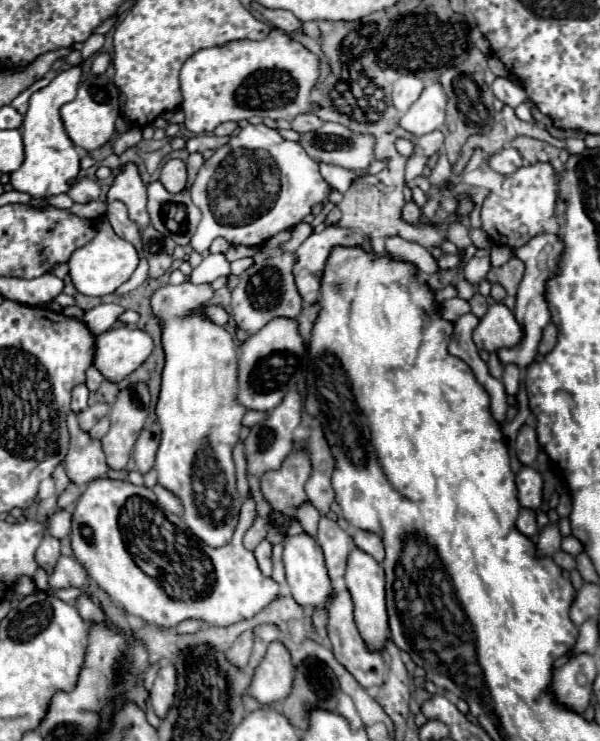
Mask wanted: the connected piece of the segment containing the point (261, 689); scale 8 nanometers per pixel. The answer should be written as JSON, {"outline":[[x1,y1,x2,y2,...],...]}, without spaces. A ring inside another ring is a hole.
{"outline":[[273,641,265,653,265,659,253,673,251,695,263,705,283,701,289,695,293,683,291,653,281,641]]}

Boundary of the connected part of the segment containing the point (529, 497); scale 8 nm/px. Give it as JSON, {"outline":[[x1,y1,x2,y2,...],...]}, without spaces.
{"outline":[[523,467,515,477,515,485,521,507,538,510,542,504,543,491,543,479,539,471,533,467]]}

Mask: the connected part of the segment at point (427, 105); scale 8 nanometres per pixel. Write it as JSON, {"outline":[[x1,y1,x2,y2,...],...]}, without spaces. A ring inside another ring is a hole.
{"outline":[[433,81,431,85,425,87,421,97,409,107,409,111,401,117,399,125,405,131,421,137,425,133,439,129,445,123,447,115,445,109,447,109,445,89,441,87,439,81]]}

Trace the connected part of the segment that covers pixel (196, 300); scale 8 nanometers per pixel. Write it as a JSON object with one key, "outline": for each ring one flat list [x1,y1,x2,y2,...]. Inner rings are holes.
{"outline":[[185,281,181,285,163,285,159,287,153,297,151,297,151,311,153,315,157,317,159,325,161,325,161,345,163,345,163,351,165,351,165,367,163,367,163,375,161,375,161,393,159,393,159,401,157,401,157,407,155,407,155,413,157,413,157,421,159,421,159,427,161,427,161,443,159,443,159,449,157,449,157,457,155,457,155,469,159,473,159,483,163,487,167,487,169,491,173,491,177,497,181,497,183,501,183,507,185,507,185,515,183,515,183,521,187,523,187,527,199,537,203,539,207,545,211,547,221,547,225,543,229,543,231,535,233,535,233,529,235,529,235,523,237,523,237,517,239,517,239,493,235,489,235,465,233,465,233,457,231,457,231,451,235,447,235,443,239,441,239,431,241,431,241,419,243,415,247,413,247,407,239,403,237,395,239,395,239,383,237,383,237,375,239,375,239,367,237,367,237,349,235,349,235,341,233,341,233,335,221,327,221,325,215,325,211,319,205,317,205,309,207,309,207,303,213,299,215,291,209,283,205,285,193,285,191,281],[203,447,209,447,209,451,203,451]]}

